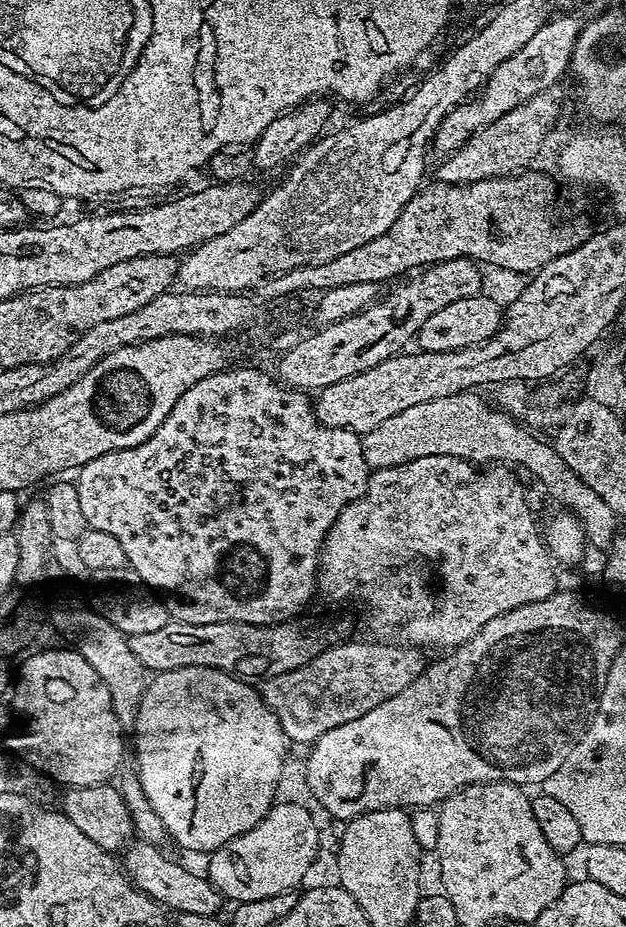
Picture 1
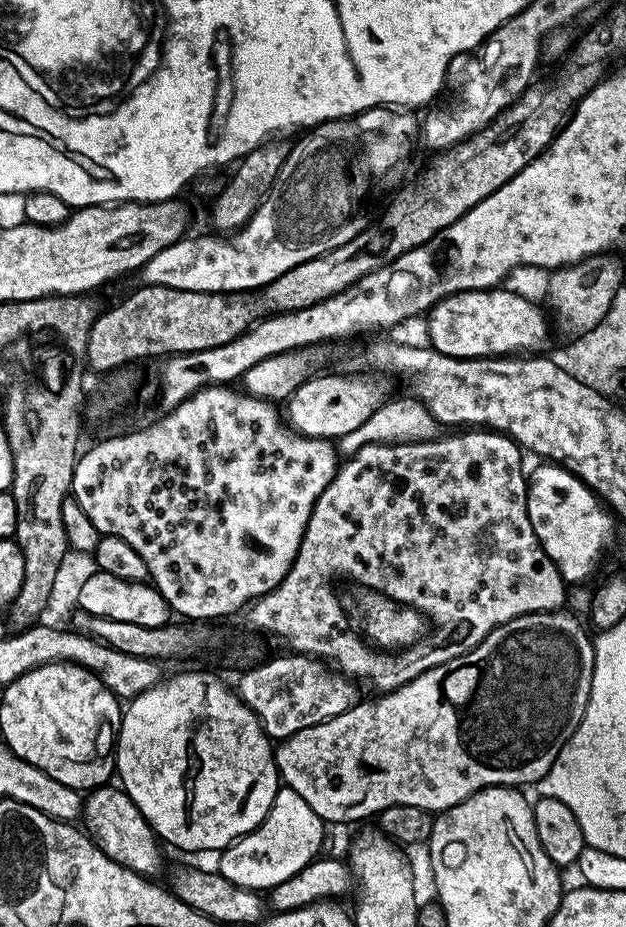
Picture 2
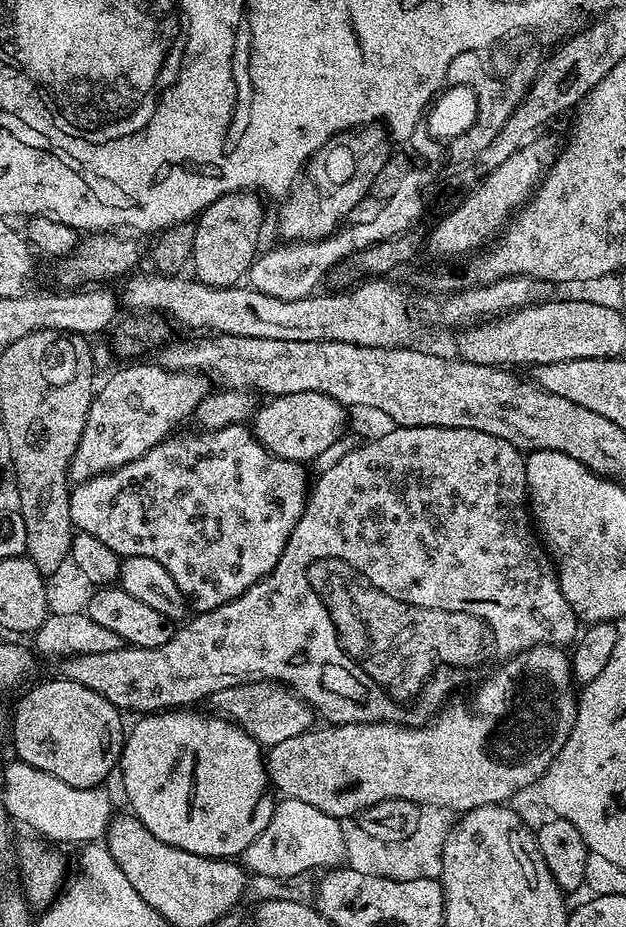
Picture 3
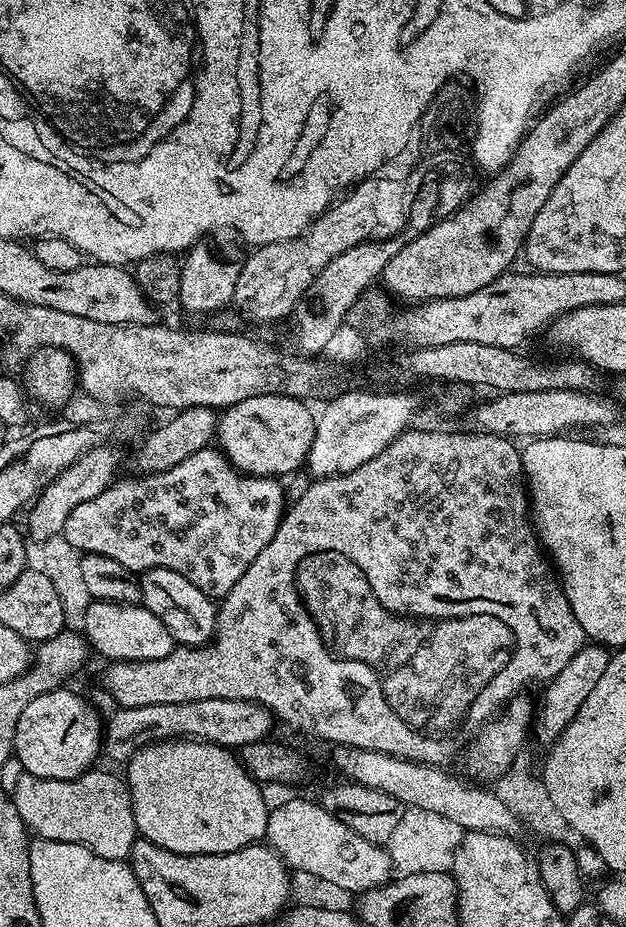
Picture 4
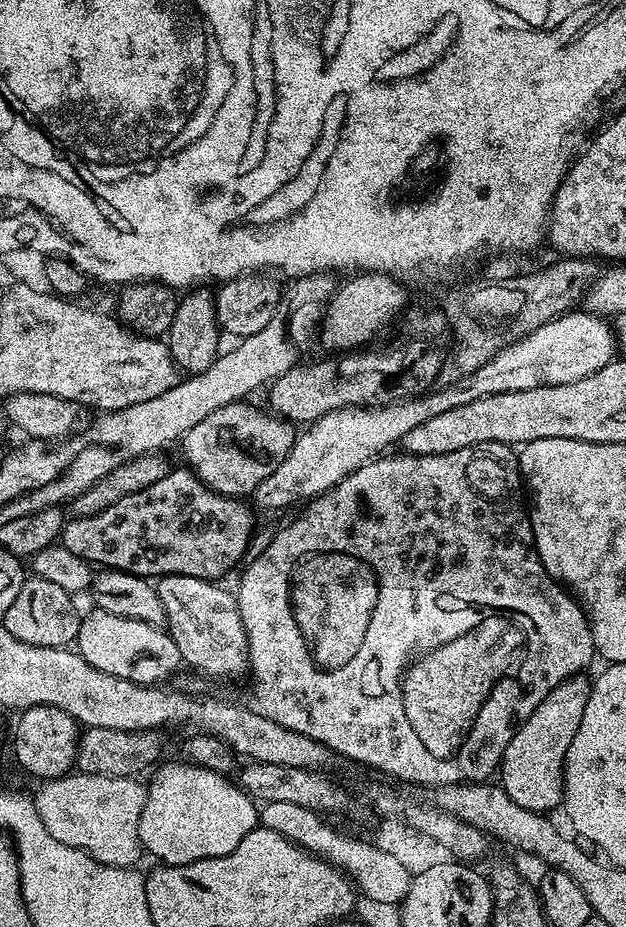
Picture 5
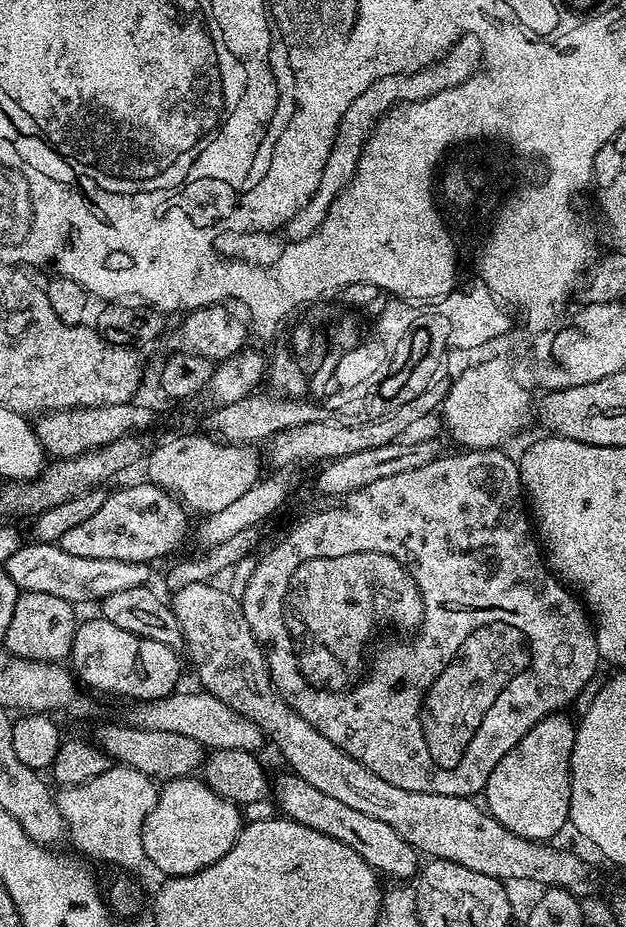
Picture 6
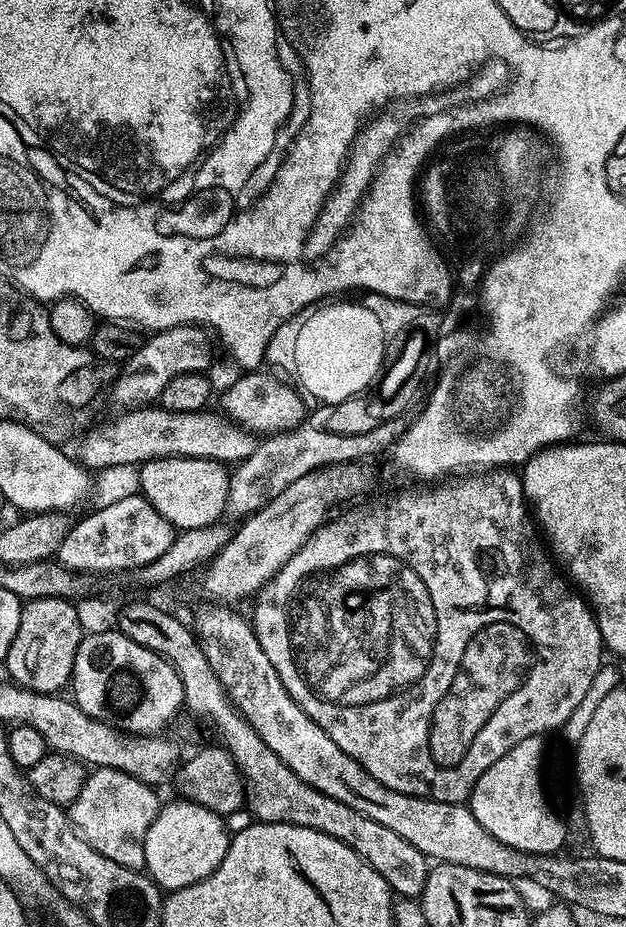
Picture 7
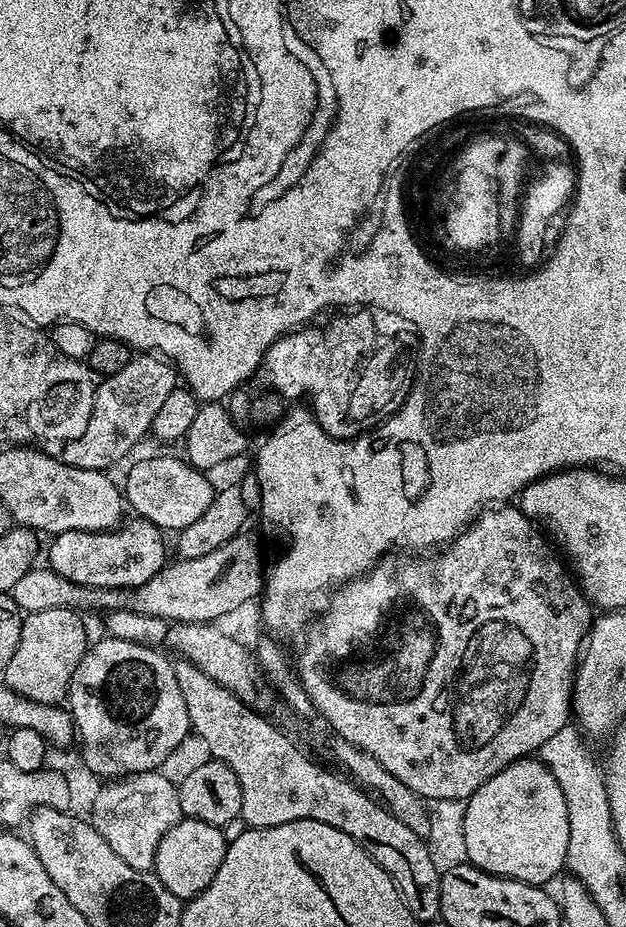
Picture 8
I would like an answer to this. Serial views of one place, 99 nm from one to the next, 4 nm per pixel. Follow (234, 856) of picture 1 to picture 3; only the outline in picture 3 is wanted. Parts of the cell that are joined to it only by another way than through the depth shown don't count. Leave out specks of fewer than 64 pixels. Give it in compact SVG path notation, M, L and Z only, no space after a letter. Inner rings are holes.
M287 798L279 802L281 804L273 807L272 816L262 834L258 834L256 841L242 853L243 867L249 873L257 872L272 880L284 880L287 876L300 876L311 868L324 870L343 861L344 830L337 817L328 816L314 806L306 806L306 802Z

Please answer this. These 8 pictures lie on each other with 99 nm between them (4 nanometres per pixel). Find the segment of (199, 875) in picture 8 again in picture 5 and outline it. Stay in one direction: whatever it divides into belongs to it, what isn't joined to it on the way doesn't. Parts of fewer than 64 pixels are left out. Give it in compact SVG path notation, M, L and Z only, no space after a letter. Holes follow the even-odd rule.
M180 758L163 764L155 769L157 772L153 774L152 781L147 781L142 818L138 822L143 851L147 855L149 852L150 855L157 856L160 864L189 864L195 860L228 856L230 850L234 850L234 846L238 846L238 842L242 842L242 838L246 838L246 834L257 827L257 805L238 783L228 781L229 777L225 773Z

